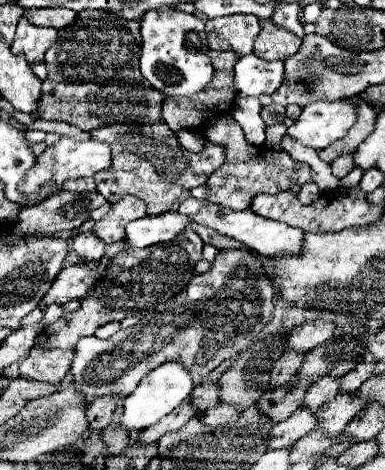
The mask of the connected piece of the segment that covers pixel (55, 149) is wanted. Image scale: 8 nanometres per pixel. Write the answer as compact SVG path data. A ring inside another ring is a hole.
M60 137L60 141L54 143L52 147L48 147L38 157L36 165L26 173L26 179L20 183L20 191L26 193L26 195L38 193L38 189L46 181L50 181L50 179L54 179L56 185L58 185L58 189L60 189L66 179L72 179L72 177L92 177L94 173L108 169L110 163L112 163L112 149L108 147L108 143L100 143L96 139L76 141L72 137Z

